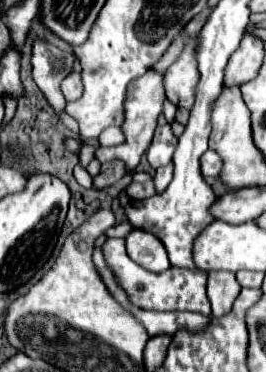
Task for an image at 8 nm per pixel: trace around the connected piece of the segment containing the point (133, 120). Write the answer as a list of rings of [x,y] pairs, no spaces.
[[[149,69],[143,77],[139,77],[137,81],[129,83],[127,89],[127,97],[125,97],[125,121],[121,125],[121,131],[125,135],[125,141],[117,147],[99,147],[97,149],[97,157],[99,161],[121,160],[125,161],[125,169],[133,171],[139,165],[141,155],[147,151],[153,131],[157,127],[157,115],[163,111],[163,99],[165,99],[165,89],[163,89],[163,75],[155,73],[153,69]]]

